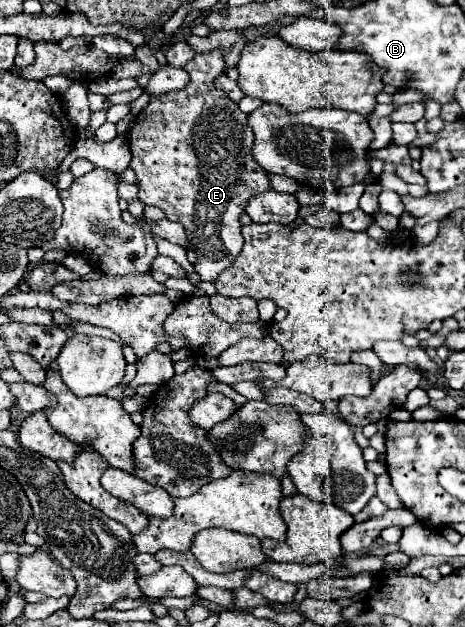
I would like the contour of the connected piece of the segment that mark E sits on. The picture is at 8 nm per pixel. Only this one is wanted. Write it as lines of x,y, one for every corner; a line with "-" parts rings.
222,49
198,53
184,69
190,75
188,85
182,91
150,97
150,103
142,109
140,117
136,117
136,123
128,133
132,151
130,167
136,173
138,199
146,205
160,207
170,221
184,225
188,243
198,255
194,263
196,273
202,281
216,283
218,275
232,267
234,259
240,255
244,243
240,235
240,215
252,195
270,189
270,175
252,157
254,133
248,127
248,115
240,111
224,91
216,91
214,87
214,79
226,71

